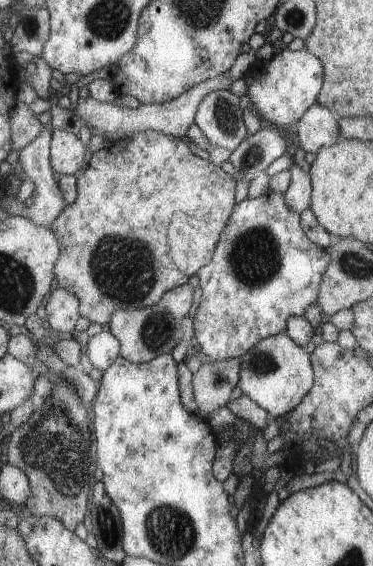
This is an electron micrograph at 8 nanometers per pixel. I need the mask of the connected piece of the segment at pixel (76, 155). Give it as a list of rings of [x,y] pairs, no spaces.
[[[53,129],[50,134],[49,160],[53,172],[73,175],[83,162],[83,144],[77,136],[65,130]]]

